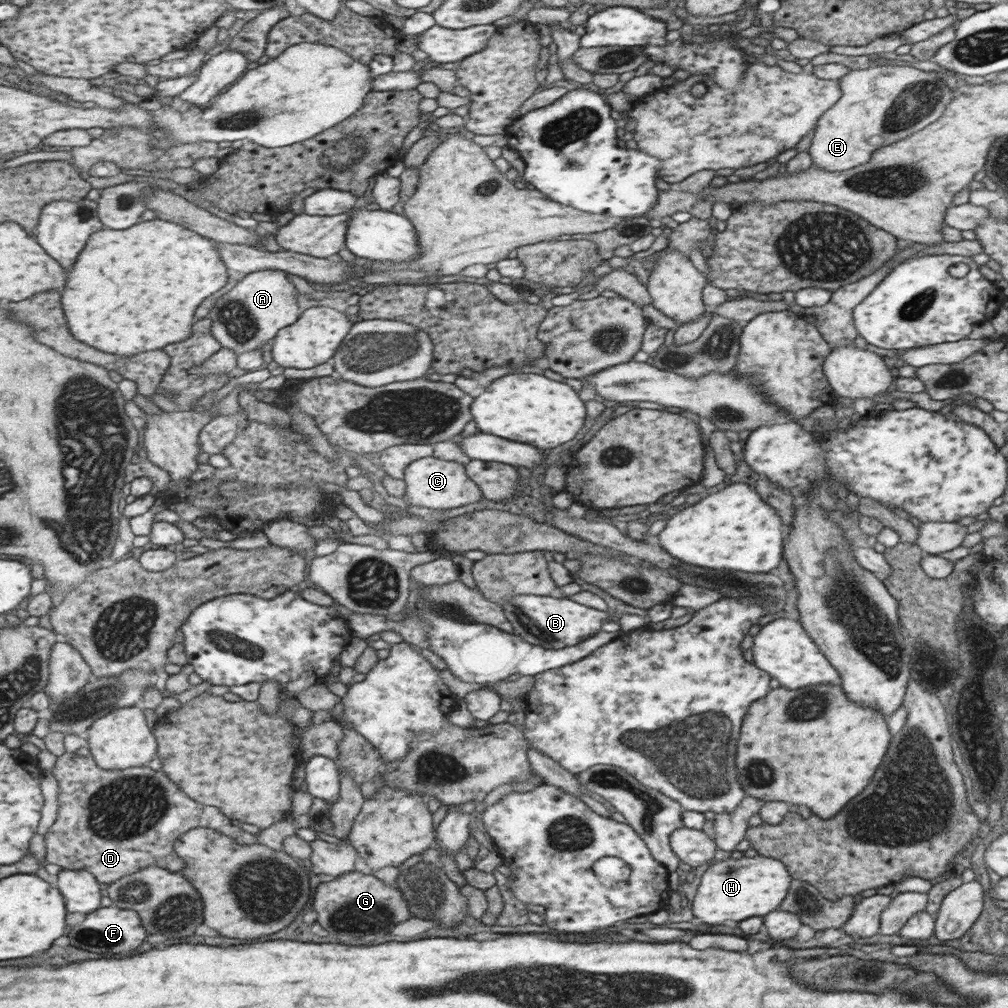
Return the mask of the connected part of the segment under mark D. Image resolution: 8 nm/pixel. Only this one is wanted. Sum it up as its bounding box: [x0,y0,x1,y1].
[43,753,259,885]

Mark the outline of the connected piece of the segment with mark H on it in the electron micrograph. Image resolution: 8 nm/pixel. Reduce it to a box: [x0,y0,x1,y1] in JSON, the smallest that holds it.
[691,855,792,926]

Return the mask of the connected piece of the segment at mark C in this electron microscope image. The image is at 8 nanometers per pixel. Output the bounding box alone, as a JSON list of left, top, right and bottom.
[403,456,481,510]

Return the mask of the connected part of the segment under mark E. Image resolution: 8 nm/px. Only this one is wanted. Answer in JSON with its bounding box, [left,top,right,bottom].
[806,65,933,172]

